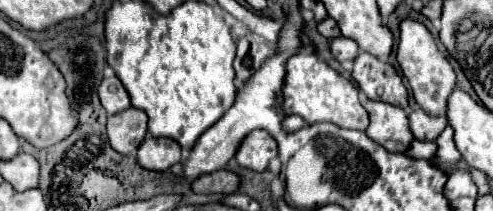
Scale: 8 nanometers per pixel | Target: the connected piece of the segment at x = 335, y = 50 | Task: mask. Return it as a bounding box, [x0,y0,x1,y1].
[330,36,358,62]

